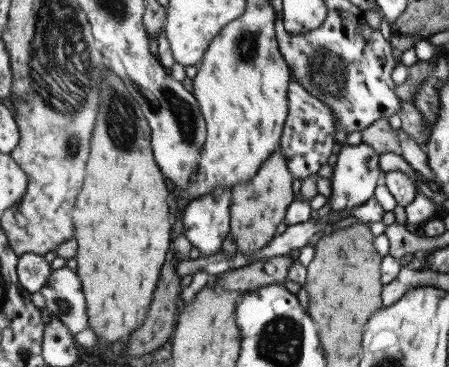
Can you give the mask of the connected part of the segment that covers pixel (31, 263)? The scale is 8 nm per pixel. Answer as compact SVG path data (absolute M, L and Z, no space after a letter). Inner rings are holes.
M22 254L17 261L19 282L31 294L45 286L53 272L51 263L38 254Z

